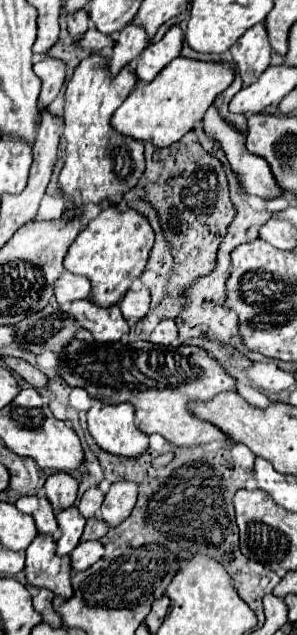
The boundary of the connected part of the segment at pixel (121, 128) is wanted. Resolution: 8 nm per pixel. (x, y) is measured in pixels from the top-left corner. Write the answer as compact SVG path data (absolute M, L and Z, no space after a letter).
M179 56L169 62L153 82L137 86L129 94L121 108L115 110L111 118L111 128L139 142L151 142L157 148L169 148L205 116L215 96L223 92L231 84L231 80L233 68L227 62L197 62Z

